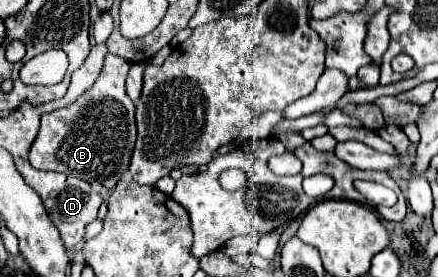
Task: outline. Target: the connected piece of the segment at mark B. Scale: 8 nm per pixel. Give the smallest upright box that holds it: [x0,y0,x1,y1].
[29,53,135,187]

